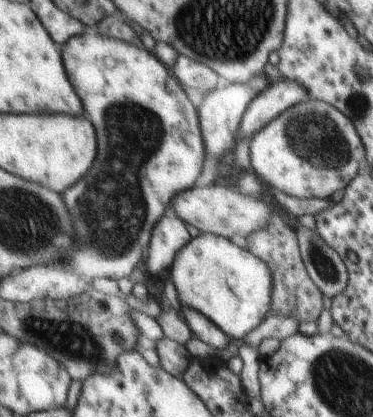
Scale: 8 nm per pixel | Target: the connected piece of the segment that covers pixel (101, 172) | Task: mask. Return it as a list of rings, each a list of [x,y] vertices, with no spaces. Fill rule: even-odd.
[[[90,27],[82,35],[70,37],[70,41],[64,43],[64,69],[68,69],[68,77],[72,77],[72,85],[76,85],[76,94],[80,93],[80,101],[84,101],[84,115],[88,119],[92,119],[92,129],[95,129],[96,135],[100,135],[100,141],[96,141],[96,145],[100,145],[100,155],[95,157],[92,173],[88,173],[88,177],[84,177],[84,181],[76,181],[76,185],[72,189],[68,189],[70,193],[60,195],[60,199],[64,201],[64,207],[70,215],[70,221],[72,221],[74,241],[72,241],[72,247],[70,247],[72,251],[66,253],[66,257],[60,261],[59,267],[92,279],[102,277],[119,280],[122,277],[128,277],[130,271],[134,269],[134,265],[142,259],[142,251],[148,247],[151,230],[155,228],[156,221],[159,221],[162,217],[164,207],[170,205],[170,197],[194,186],[194,181],[196,181],[200,167],[202,167],[202,139],[200,139],[198,117],[196,117],[194,107],[190,105],[190,101],[182,93],[182,89],[176,85],[176,81],[170,77],[170,73],[162,67],[159,59],[150,55],[148,51],[140,49],[139,46],[132,45],[132,43],[98,35]]]

